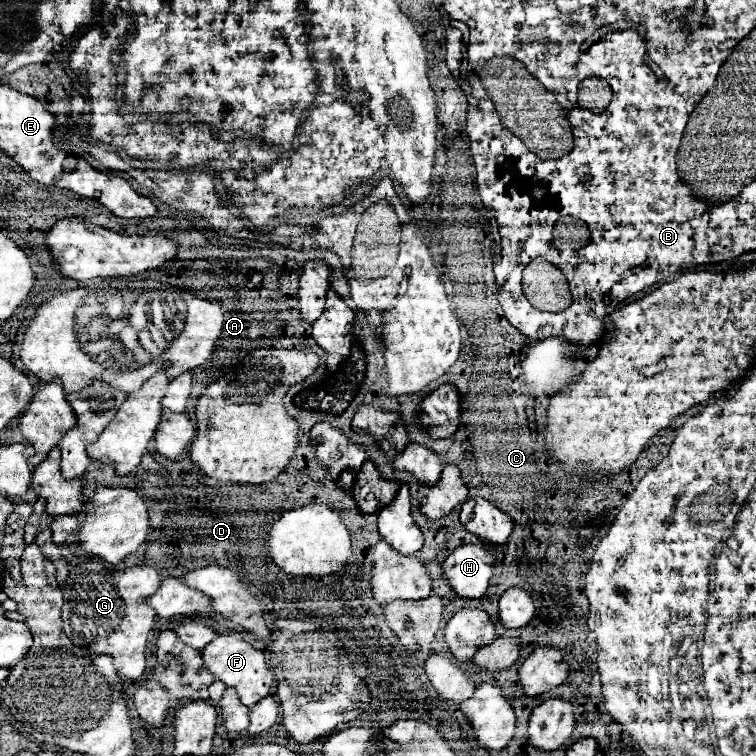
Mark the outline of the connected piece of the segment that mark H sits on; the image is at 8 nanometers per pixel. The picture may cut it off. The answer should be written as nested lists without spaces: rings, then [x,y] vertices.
[[[480,540],[476,544],[458,546],[442,564],[442,576],[448,580],[458,598],[482,598],[488,580],[496,568],[496,548],[488,548]]]

